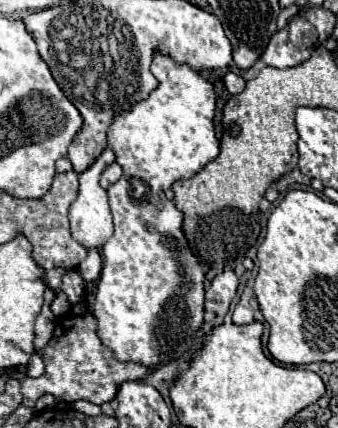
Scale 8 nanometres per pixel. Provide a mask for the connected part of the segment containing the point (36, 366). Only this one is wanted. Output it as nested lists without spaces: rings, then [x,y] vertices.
[[[38,352],[32,354],[32,358],[30,358],[30,362],[28,362],[26,374],[28,374],[28,376],[42,376],[42,374],[44,374],[44,362],[42,362],[42,358],[40,358]]]

